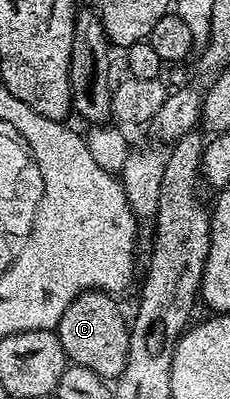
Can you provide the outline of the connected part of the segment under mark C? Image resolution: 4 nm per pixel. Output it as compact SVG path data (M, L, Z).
M84 292L70 306L54 330L62 342L65 357L72 364L82 366L103 380L112 382L122 374L128 353L129 321L124 320L124 312L115 304L113 297L106 292Z

